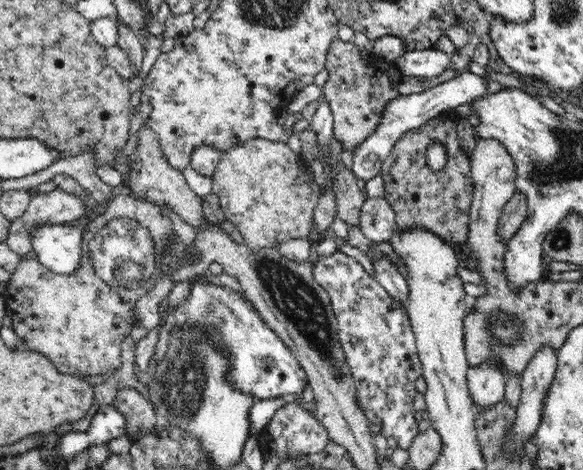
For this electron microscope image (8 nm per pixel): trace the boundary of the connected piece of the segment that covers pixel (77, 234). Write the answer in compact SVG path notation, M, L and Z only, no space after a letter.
M71 224L44 225L29 233L33 257L50 271L70 275L80 267L83 257L84 231Z

